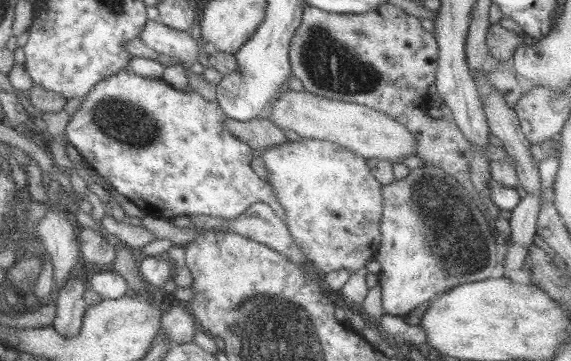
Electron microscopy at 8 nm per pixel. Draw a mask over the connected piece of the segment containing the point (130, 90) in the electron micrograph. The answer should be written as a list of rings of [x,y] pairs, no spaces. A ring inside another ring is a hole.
[[[124,69],[117,75],[112,75],[101,80],[88,95],[82,99],[79,109],[71,117],[70,124],[67,128],[66,136],[76,150],[80,153],[81,157],[87,162],[90,168],[101,176],[107,183],[111,185],[123,196],[130,198],[134,204],[138,204],[147,215],[154,218],[170,220],[176,216],[210,216],[218,217],[218,219],[237,219],[243,215],[251,206],[255,204],[266,204],[273,212],[284,222],[284,209],[280,203],[274,199],[274,193],[270,189],[270,185],[266,180],[259,178],[256,172],[250,168],[250,160],[254,158],[252,148],[246,145],[246,142],[238,140],[229,130],[225,128],[224,120],[226,120],[225,113],[216,102],[206,101],[201,95],[194,90],[182,90],[174,88],[173,84],[166,82],[162,78],[155,78],[150,80],[143,76],[138,76],[131,70]]]

